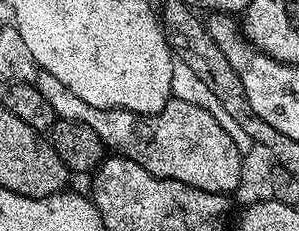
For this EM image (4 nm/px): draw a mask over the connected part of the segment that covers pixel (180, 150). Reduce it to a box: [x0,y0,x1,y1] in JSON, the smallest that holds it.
[36,70,243,195]

